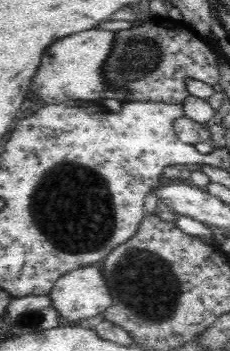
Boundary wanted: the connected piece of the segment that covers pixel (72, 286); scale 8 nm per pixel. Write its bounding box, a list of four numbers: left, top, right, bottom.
[48,262,112,325]

